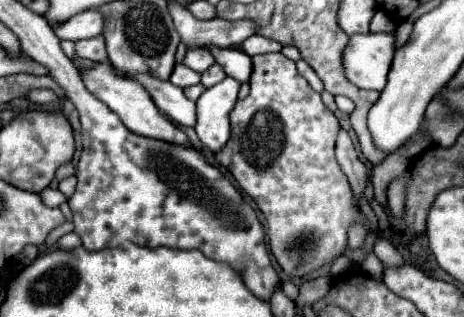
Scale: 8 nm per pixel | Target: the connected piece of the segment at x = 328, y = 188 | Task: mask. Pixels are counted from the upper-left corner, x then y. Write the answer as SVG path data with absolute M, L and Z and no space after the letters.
M266 53L252 57L252 75L249 85L250 95L238 101L232 115L232 135L224 151L214 153L218 165L226 167L246 195L254 199L262 215L266 217L266 235L270 251L278 261L280 269L290 277L308 279L316 269L324 267L328 261L344 255L346 231L358 213L352 205L352 191L346 175L334 159L334 145L338 135L338 119L320 99L308 81L296 71L296 63L282 53Z

